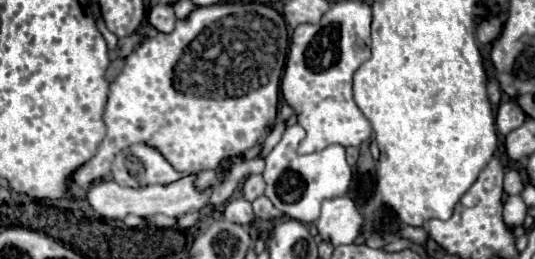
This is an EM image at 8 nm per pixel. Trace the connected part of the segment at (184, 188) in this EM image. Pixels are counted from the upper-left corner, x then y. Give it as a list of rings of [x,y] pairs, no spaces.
[[[184,175],[174,183],[168,185],[146,185],[146,187],[122,187],[118,185],[114,179],[98,179],[90,185],[88,193],[86,193],[86,201],[90,203],[90,207],[100,213],[102,217],[108,219],[124,219],[126,215],[134,213],[140,217],[150,217],[150,215],[168,215],[168,217],[178,217],[184,213],[192,213],[198,211],[200,207],[204,207],[208,203],[212,195],[212,187],[206,189],[198,189],[196,187],[196,175]]]

